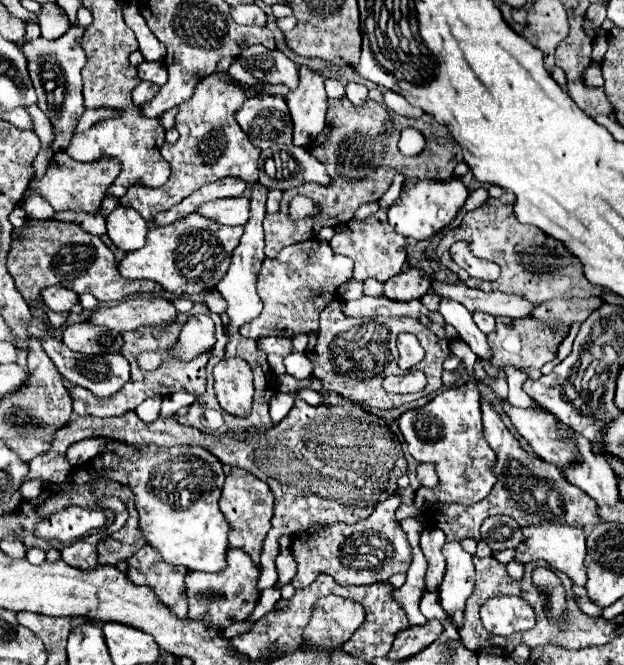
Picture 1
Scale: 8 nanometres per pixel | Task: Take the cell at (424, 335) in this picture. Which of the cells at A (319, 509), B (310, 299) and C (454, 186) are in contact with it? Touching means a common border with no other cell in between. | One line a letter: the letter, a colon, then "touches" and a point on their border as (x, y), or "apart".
A: touches (319, 379)
B: touches (319, 315)
C: apart

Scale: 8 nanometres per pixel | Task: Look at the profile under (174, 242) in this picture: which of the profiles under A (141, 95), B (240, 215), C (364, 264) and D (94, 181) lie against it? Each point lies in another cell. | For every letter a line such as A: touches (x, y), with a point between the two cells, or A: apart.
A: apart
B: touches (217, 221)
C: apart
D: apart

